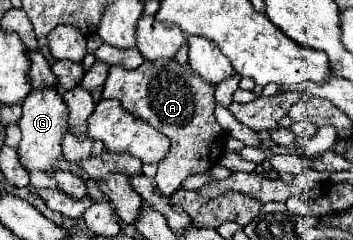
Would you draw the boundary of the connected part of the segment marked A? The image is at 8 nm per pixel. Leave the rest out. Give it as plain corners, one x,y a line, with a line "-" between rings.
146,60
140,68
134,70
126,70
122,66
110,66
102,98
120,100
126,112
146,120
158,132
162,132
172,140
168,156
158,162
158,172
156,172
156,186
164,196
172,196
176,190
180,190
188,176
208,174
212,166
216,166
220,154
224,152
224,144
228,136
220,128
214,116
214,90
216,90
214,84
206,84
188,64
178,64
176,60
152,60
152,62

